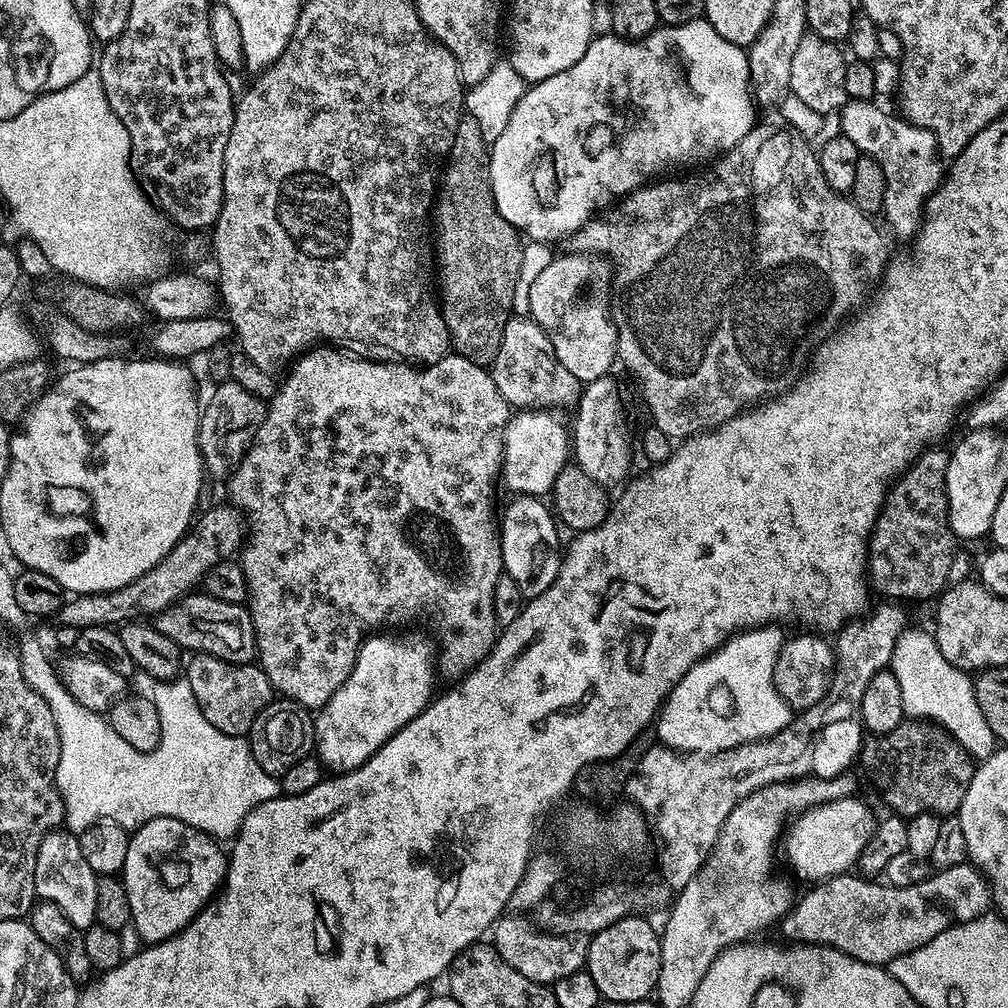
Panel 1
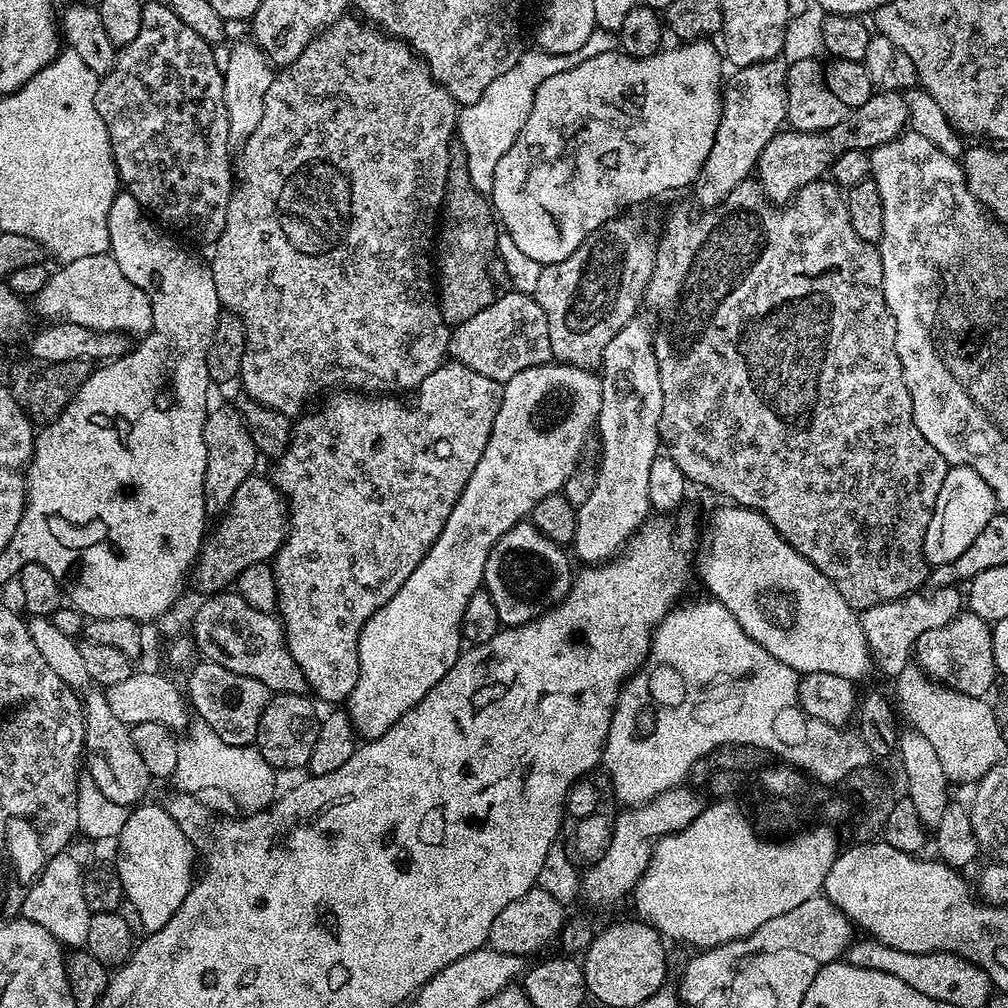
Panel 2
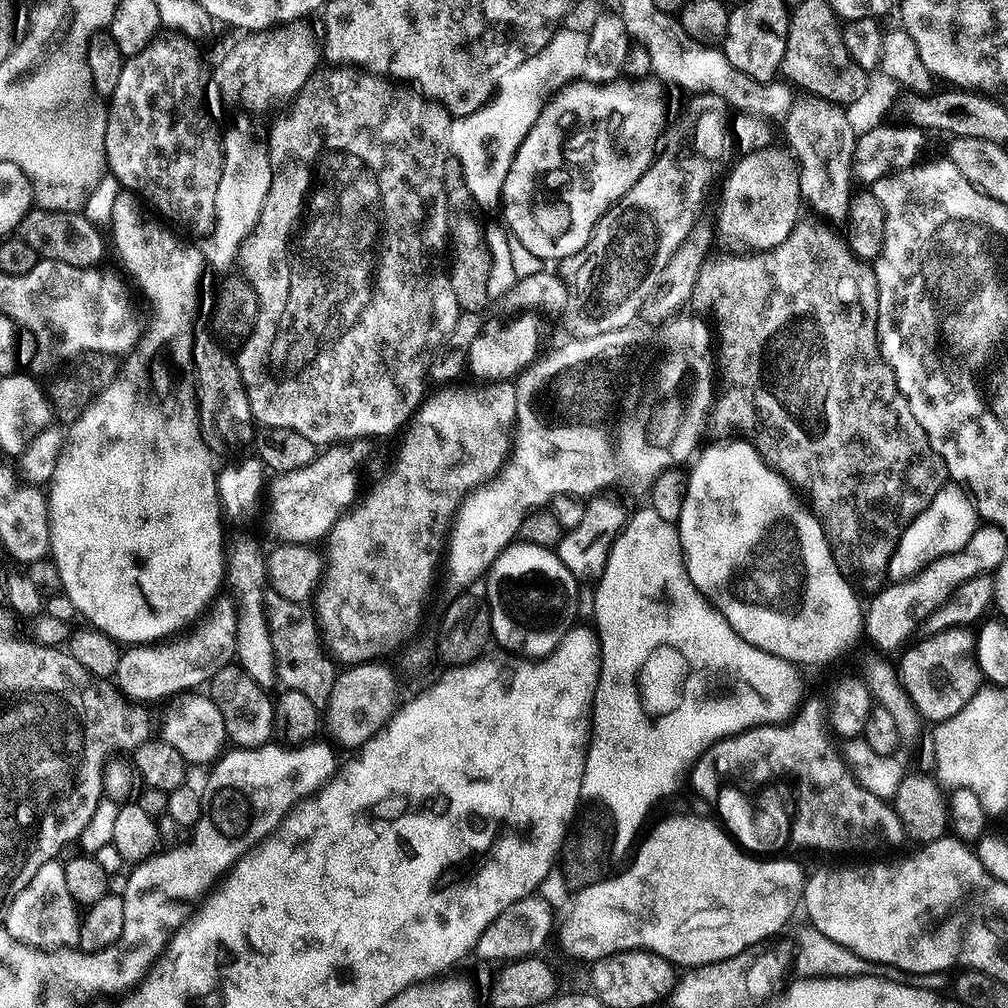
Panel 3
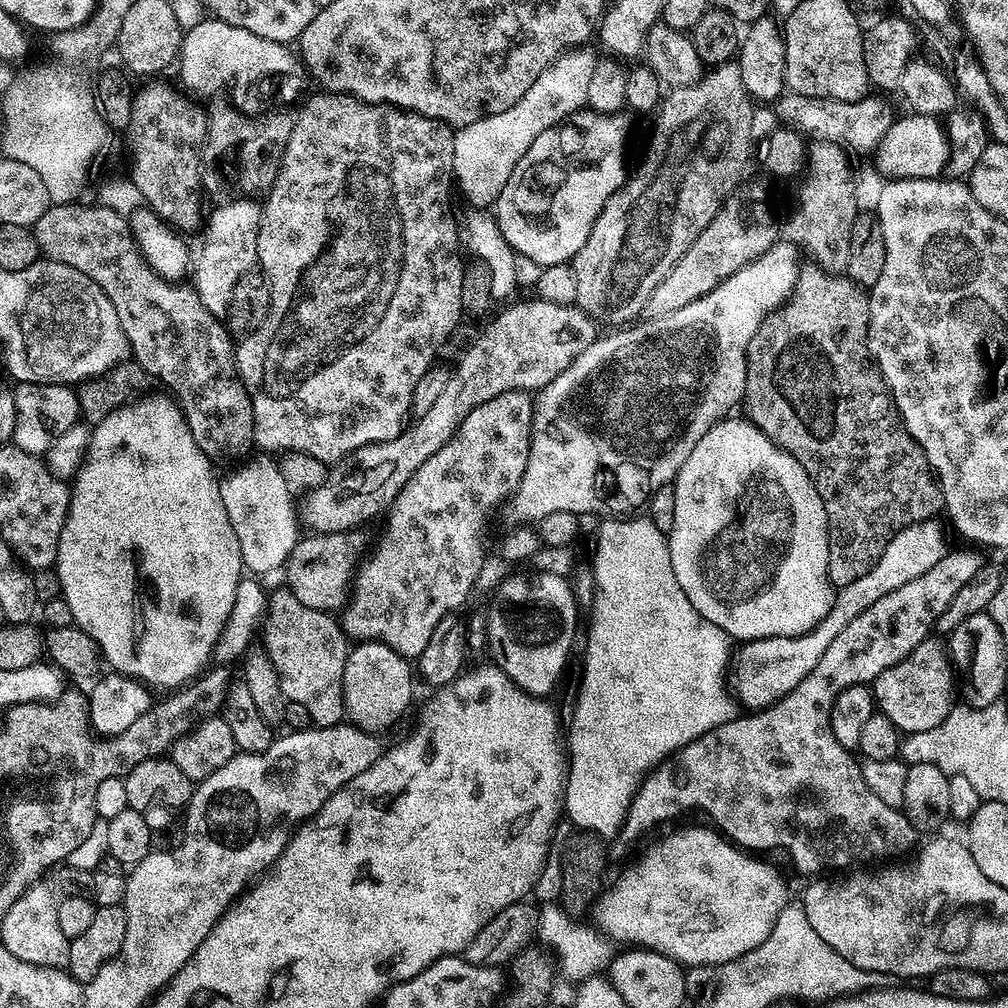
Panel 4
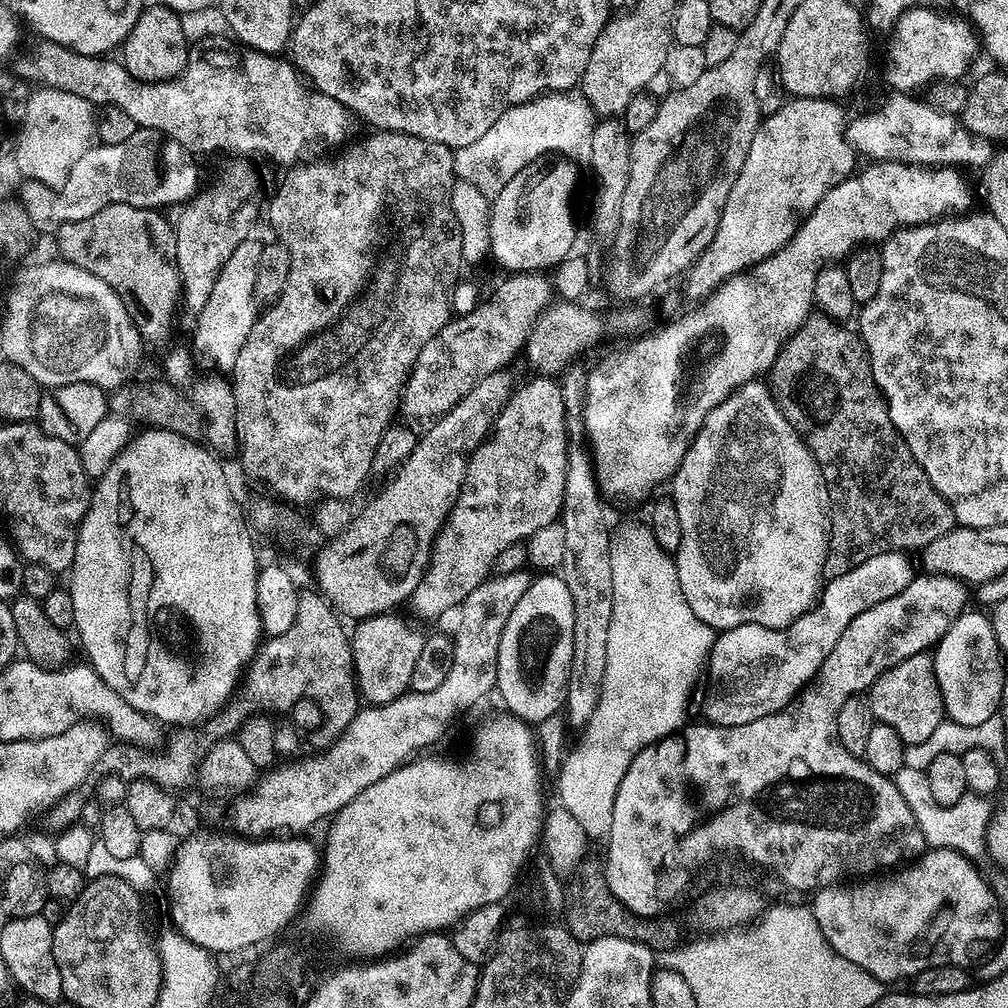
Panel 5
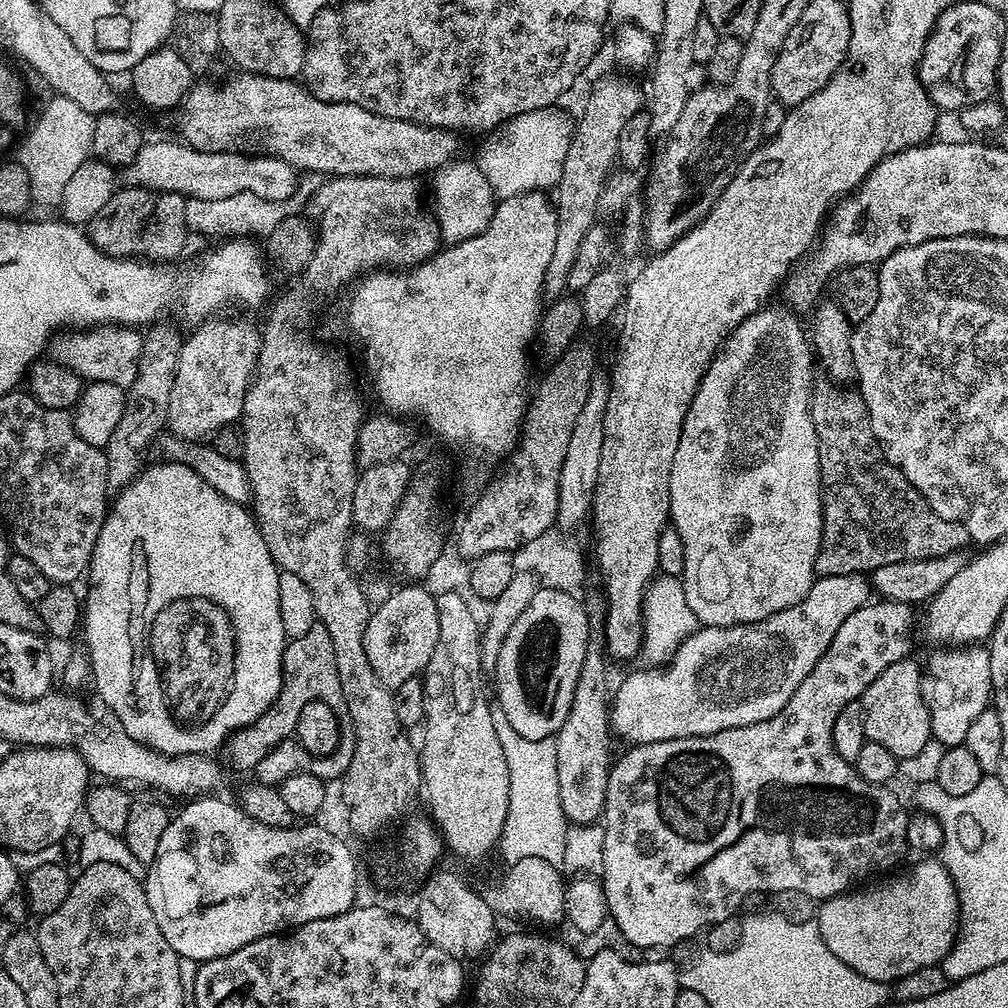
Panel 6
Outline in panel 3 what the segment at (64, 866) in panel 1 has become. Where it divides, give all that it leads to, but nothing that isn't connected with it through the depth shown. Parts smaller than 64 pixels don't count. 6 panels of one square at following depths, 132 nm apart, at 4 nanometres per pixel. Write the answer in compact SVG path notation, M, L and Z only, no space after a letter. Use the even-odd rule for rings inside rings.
M59 859L46 862L38 869L38 874L26 882L26 890L21 890L10 902L8 912L2 918L2 927L18 942L26 942L35 948L76 948L80 942L81 913L76 900L66 890L64 864Z

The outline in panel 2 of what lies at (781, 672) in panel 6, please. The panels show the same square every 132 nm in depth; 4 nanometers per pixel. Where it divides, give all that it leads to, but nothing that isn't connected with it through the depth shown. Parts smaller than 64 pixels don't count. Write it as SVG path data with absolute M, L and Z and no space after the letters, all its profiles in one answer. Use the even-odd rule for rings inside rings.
M961 463L949 467L946 482L942 482L942 490L938 490L938 502L926 530L925 555L933 565L938 565L958 558L958 554L966 554L966 546L970 546L970 542L982 534L986 522L990 522L997 512L996 494L975 467Z

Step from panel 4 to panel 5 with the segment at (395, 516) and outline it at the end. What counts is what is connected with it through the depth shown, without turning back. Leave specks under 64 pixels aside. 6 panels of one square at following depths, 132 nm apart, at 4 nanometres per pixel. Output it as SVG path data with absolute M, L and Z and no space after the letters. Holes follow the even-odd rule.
M548 374L536 375L540 376L525 384L523 381L512 393L502 414L498 414L492 435L479 444L468 459L464 489L436 537L428 569L414 595L416 608L424 616L461 605L475 587L488 579L496 567L498 554L502 554L506 546L526 541L534 530L542 530L542 526L550 526L560 519L567 468L566 408L563 406L560 380Z

